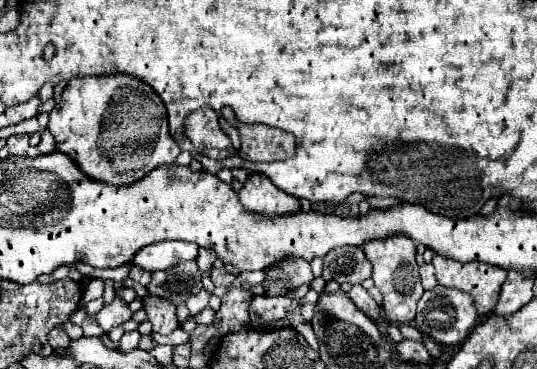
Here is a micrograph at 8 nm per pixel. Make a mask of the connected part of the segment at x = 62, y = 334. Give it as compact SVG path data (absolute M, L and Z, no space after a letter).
M56 325L56 327L48 333L48 343L52 345L54 351L56 351L56 349L64 349L64 347L68 347L70 337L66 335L66 331L64 331L62 325Z

